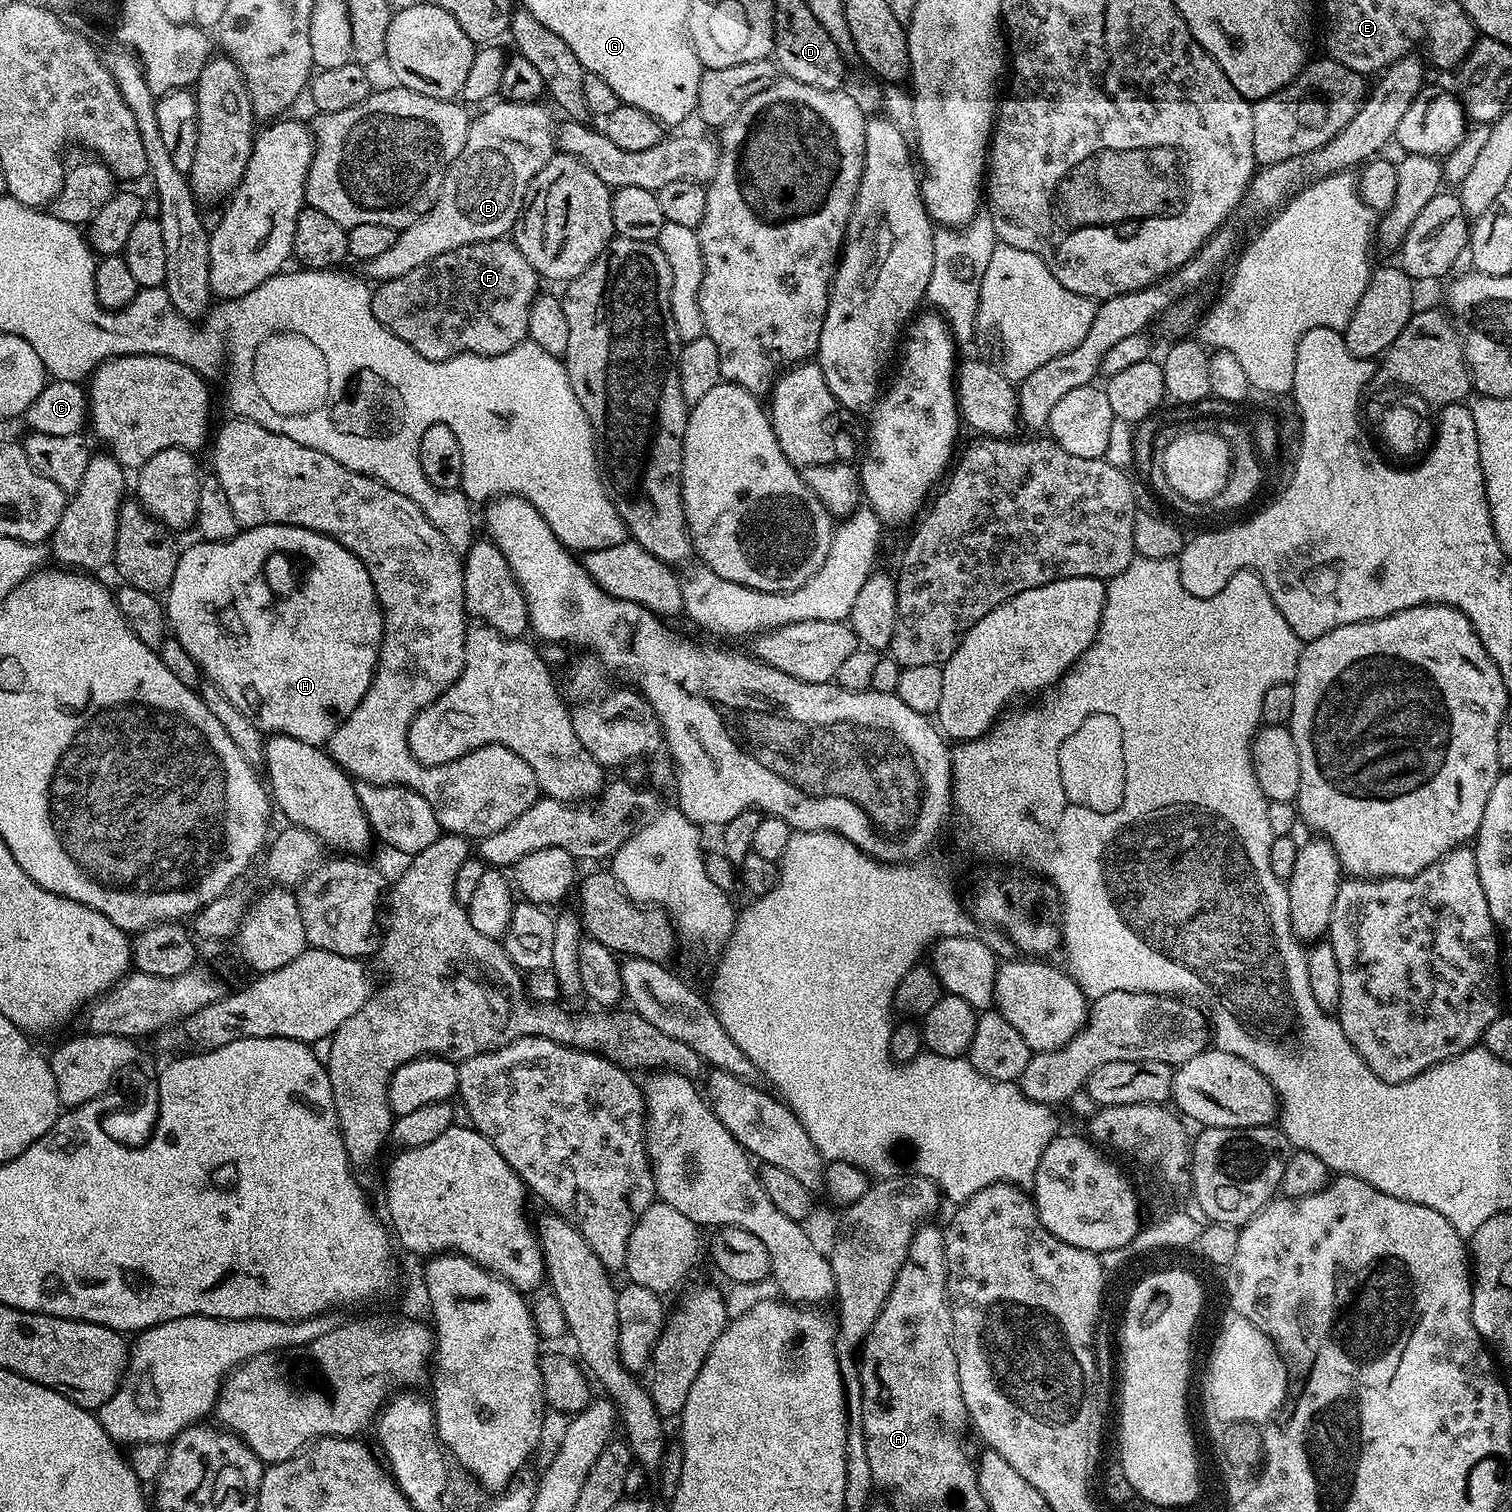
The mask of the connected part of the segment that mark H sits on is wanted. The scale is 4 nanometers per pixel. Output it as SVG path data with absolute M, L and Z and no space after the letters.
M289 524L244 528L229 540L201 539L199 543L192 544L180 552L174 578L166 593L166 615L171 635L178 642L182 642L186 654L194 658L203 679L216 686L262 733L298 738L298 742L317 746L327 745L328 739L338 730L340 723L350 718L350 714L354 714L358 702L362 702L366 690L370 690L370 682L376 672L378 649L384 637L384 611L376 601L374 582L366 566L334 538L309 528Z

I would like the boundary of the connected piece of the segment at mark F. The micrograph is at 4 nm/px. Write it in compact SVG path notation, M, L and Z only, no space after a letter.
M508 238L487 240L450 250L431 263L410 270L410 274L402 274L402 278L377 283L372 293L372 309L374 318L378 318L386 330L418 350L422 358L449 360L463 352L473 352L475 356L497 356L528 340L530 310L541 291L540 284L541 277L536 275L534 266L526 262L515 242Z

